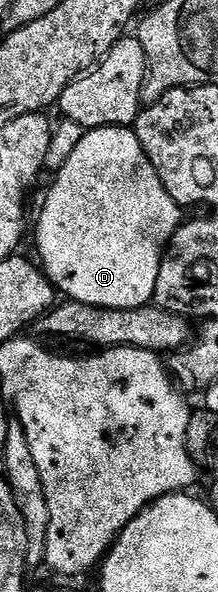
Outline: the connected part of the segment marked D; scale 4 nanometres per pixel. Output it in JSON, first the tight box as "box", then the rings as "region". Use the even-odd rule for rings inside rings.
{"box":[37,125,183,309],"region":[[[112,125],[102,129],[88,130],[83,139],[79,139],[79,147],[71,154],[71,159],[63,163],[61,169],[56,170],[53,186],[49,189],[49,194],[45,197],[45,206],[41,209],[41,218],[37,221],[37,253],[41,256],[39,260],[40,268],[46,277],[53,282],[58,290],[65,292],[64,296],[70,301],[78,301],[84,305],[94,305],[104,309],[142,309],[143,306],[150,304],[155,295],[155,283],[159,279],[159,267],[165,257],[165,248],[169,245],[169,240],[175,235],[175,231],[183,223],[182,206],[171,199],[167,187],[163,187],[163,179],[151,167],[151,159],[143,151],[139,143],[136,132],[132,128],[124,125]]]}

